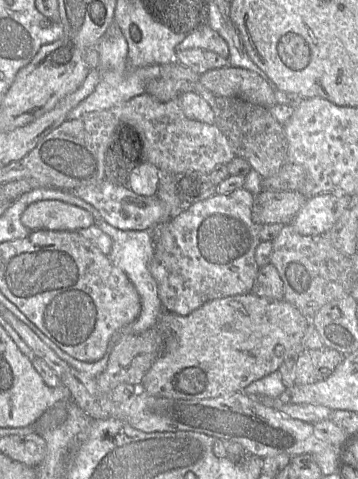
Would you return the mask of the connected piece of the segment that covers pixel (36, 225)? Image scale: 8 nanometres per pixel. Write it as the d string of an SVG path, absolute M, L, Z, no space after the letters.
M39 200L27 206L21 222L31 231L78 231L93 225L94 217L83 208L60 200Z

